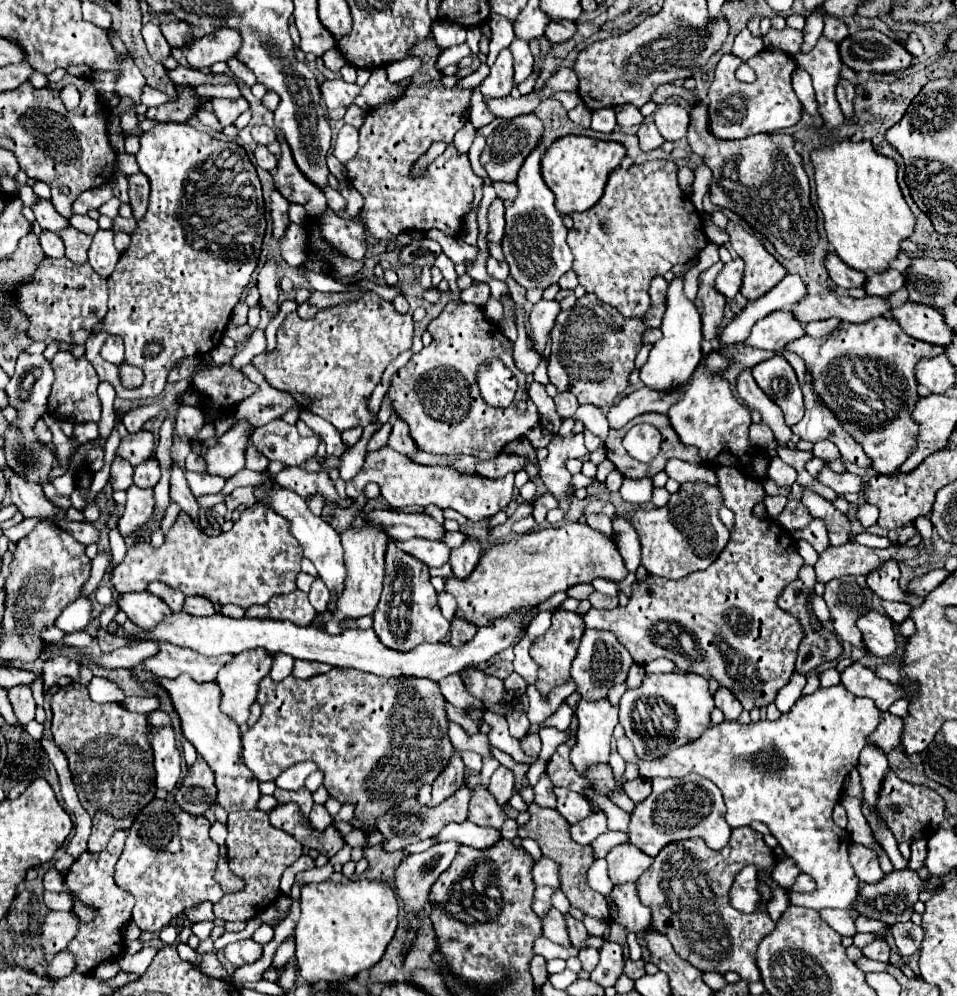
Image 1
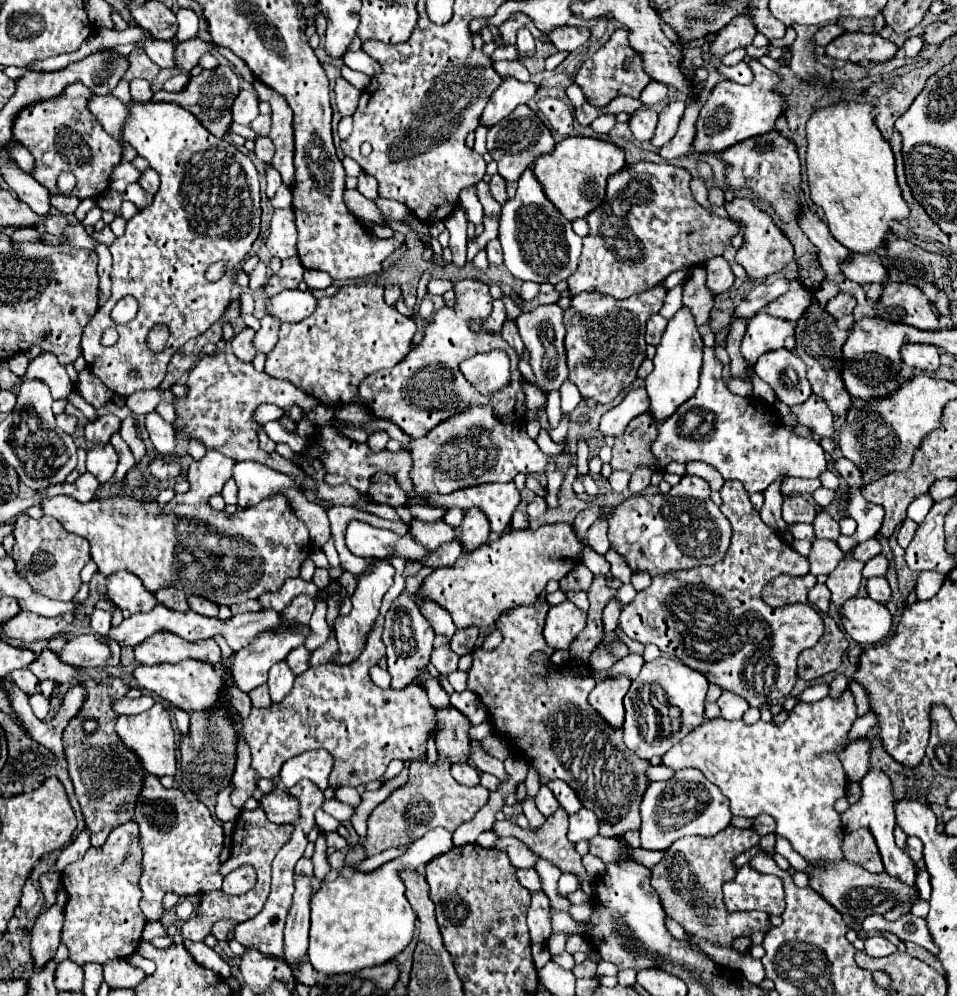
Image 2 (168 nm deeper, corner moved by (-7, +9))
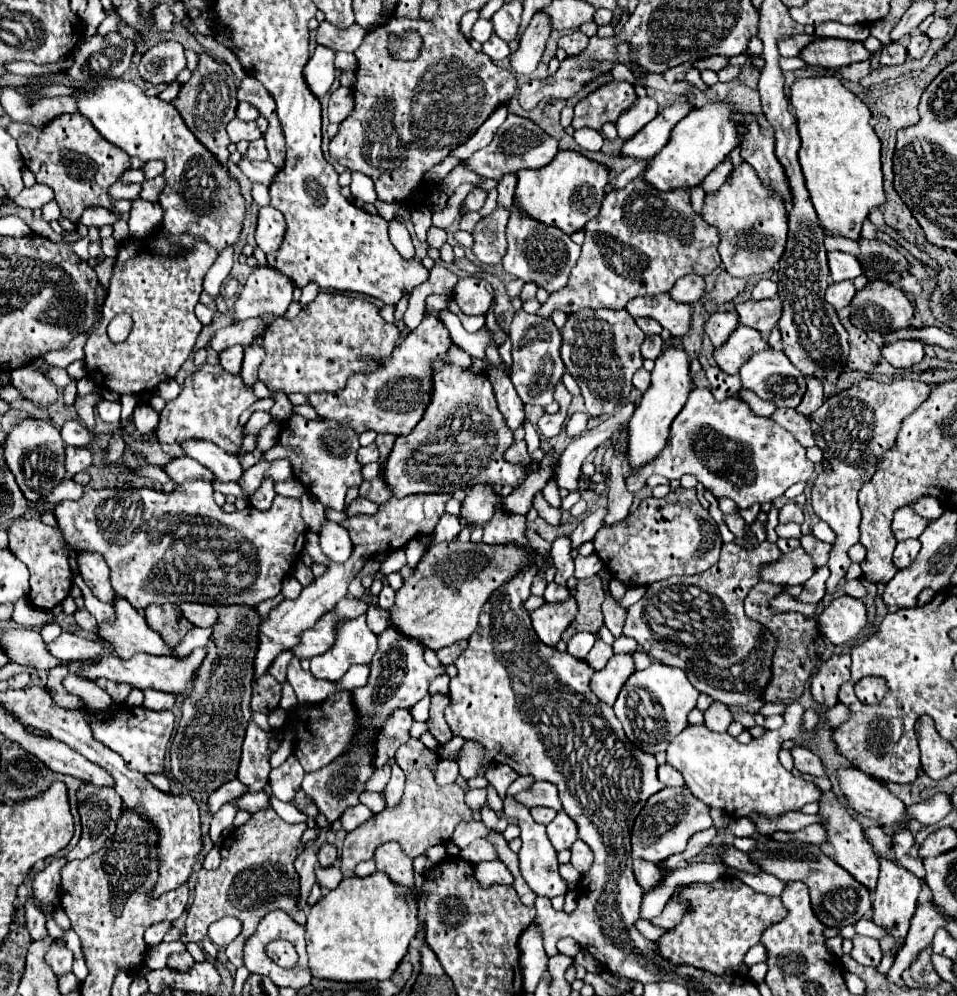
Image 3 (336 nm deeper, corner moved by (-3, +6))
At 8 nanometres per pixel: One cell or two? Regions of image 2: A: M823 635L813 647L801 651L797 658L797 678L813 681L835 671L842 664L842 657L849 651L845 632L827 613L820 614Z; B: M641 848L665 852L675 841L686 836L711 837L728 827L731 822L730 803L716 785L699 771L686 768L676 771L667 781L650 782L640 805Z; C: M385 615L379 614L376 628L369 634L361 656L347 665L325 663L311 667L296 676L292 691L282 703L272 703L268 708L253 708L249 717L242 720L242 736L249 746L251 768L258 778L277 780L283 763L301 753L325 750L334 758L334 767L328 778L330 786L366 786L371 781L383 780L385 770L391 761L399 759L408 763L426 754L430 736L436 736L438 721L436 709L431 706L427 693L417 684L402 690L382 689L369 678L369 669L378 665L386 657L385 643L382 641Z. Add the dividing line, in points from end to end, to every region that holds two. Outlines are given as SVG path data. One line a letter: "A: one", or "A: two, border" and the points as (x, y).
A: one
B: one
C: one

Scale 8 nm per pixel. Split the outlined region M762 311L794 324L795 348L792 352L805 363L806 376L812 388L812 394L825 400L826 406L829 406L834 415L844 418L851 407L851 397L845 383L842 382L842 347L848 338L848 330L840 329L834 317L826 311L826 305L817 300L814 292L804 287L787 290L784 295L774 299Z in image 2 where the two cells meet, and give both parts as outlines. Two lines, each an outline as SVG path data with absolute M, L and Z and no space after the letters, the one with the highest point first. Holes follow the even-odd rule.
M797 287L797 289L787 290L784 295L774 299L762 311L772 317L786 319L789 323L796 324L797 320L802 319L805 311L808 311L812 304L815 293L808 288Z
M816 297L812 299L812 304L808 311L805 311L802 319L797 320L794 326L795 348L792 352L805 363L812 394L825 400L826 406L829 406L834 415L844 418L851 407L851 397L845 383L842 382L842 347L848 338L848 330L837 326L837 321L826 311L826 305L820 303Z

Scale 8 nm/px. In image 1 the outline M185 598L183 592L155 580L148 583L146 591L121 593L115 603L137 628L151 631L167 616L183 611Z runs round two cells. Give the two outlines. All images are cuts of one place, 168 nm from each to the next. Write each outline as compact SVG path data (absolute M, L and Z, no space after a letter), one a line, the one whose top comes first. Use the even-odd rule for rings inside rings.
M158 580L148 583L146 591L164 600L170 609L172 609L173 613L183 611L183 604L185 602L185 598L187 598L183 592L172 588L168 586L168 584L162 583Z
M148 591L121 593L115 603L126 613L128 620L143 631L151 631L173 614L164 600Z

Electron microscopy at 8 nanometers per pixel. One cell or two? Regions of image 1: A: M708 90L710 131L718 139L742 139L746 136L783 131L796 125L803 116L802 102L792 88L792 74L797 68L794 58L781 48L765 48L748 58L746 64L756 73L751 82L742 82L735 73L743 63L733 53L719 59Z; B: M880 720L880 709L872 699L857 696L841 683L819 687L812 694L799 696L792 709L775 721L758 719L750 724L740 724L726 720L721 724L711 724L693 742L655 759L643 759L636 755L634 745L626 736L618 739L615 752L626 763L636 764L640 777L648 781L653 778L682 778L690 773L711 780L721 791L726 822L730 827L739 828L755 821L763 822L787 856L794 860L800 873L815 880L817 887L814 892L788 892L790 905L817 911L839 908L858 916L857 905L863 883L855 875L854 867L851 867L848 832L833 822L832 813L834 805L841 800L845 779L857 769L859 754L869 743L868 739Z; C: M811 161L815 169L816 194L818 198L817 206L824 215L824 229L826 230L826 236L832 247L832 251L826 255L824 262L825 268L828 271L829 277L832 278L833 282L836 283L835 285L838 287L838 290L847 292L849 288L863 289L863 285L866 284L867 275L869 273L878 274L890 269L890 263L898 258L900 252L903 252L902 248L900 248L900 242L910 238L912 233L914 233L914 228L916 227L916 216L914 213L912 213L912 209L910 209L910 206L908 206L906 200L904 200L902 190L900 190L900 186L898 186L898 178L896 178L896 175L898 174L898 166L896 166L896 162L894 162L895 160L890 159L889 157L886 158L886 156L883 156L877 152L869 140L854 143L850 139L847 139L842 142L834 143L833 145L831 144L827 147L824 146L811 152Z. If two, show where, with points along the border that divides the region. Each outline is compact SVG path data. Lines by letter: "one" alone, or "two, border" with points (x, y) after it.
A: one
B: one
C: two, border (832, 249), (851, 267), (867, 274)

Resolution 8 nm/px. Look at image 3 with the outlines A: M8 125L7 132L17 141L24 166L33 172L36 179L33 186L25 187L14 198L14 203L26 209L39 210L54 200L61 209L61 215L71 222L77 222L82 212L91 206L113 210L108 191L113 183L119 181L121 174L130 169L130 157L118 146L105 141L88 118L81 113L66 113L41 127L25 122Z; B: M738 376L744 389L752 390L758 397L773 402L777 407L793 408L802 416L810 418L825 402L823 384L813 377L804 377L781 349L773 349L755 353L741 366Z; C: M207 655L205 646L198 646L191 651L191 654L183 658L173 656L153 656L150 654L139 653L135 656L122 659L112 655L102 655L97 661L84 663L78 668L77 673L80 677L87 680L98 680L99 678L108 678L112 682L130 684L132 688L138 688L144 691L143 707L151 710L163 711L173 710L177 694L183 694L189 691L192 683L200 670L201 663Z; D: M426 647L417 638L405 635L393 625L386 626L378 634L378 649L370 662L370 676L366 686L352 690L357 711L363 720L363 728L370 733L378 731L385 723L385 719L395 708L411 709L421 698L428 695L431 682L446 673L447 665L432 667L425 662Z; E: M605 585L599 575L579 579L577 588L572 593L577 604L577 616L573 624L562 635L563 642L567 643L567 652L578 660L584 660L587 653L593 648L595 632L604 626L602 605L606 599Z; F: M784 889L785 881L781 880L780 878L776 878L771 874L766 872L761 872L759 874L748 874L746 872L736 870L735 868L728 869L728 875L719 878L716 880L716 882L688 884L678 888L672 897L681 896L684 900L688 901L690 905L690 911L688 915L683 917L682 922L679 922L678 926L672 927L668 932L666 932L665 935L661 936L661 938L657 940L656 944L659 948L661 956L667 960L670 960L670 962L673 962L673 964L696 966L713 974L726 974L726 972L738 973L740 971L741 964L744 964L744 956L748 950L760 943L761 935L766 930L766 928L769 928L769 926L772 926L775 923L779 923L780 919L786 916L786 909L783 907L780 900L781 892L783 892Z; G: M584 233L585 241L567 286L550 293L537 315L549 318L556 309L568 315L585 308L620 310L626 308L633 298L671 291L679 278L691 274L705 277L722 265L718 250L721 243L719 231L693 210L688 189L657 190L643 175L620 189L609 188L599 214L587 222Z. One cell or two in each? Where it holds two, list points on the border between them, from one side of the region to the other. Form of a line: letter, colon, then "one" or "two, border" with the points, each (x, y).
A: two, border (36, 183), (47, 185), (54, 192), (54, 200)
B: two, border (806, 377), (806, 390), (798, 404), (793, 408)
C: two, border (143, 690), (149, 688), (158, 689), (174, 695)
D: one
E: two, border (594, 634), (581, 631), (573, 635), (567, 643)
F: two, border (728, 875), (731, 874), (738, 877), (750, 887), (760, 892), (779, 897)
G: one

